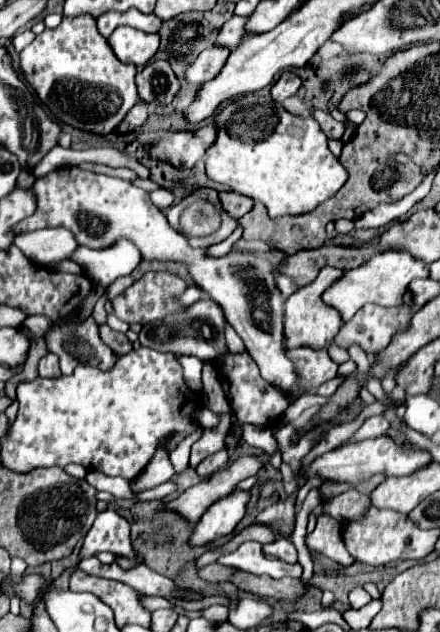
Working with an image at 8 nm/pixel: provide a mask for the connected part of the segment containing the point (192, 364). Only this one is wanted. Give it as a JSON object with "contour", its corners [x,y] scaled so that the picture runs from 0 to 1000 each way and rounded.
{"contour":[[[405,563],[414,582],[418,582],[418,601],[423,601],[423,611],[436,617],[436,620],[459,620],[459,579],[464,573],[450,570],[450,566],[427,566],[427,563]]]}

